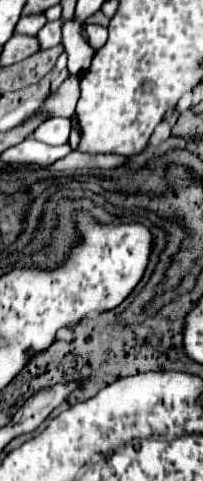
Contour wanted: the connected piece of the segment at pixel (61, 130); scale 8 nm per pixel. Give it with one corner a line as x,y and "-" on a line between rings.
52,118
50,122
44,122
34,132
34,138
45,144
57,146
68,143
70,135
70,118

